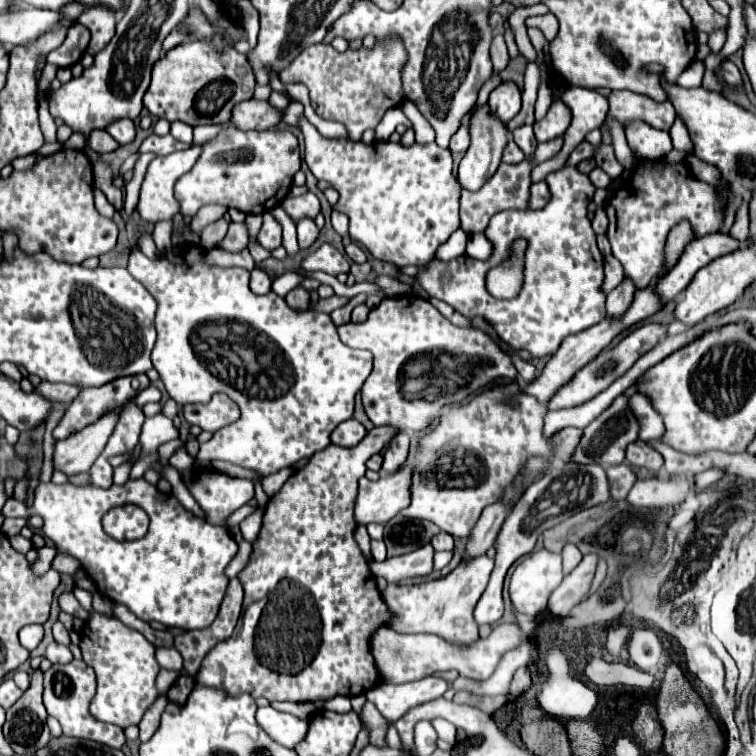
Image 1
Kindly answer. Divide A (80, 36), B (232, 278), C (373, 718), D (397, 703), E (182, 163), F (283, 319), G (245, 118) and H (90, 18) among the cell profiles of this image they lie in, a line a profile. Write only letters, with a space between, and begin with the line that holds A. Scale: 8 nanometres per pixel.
A
B F
C
D
E
G
H

